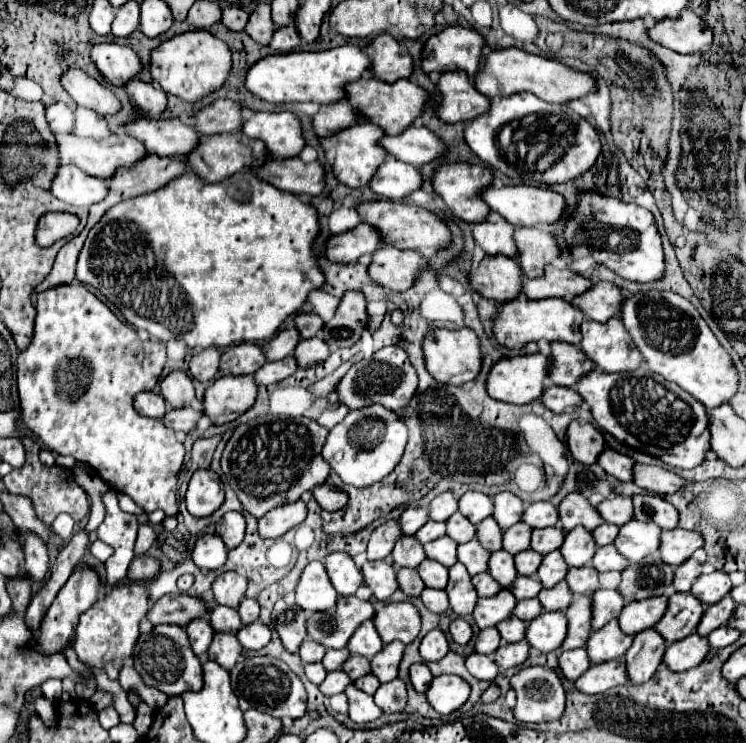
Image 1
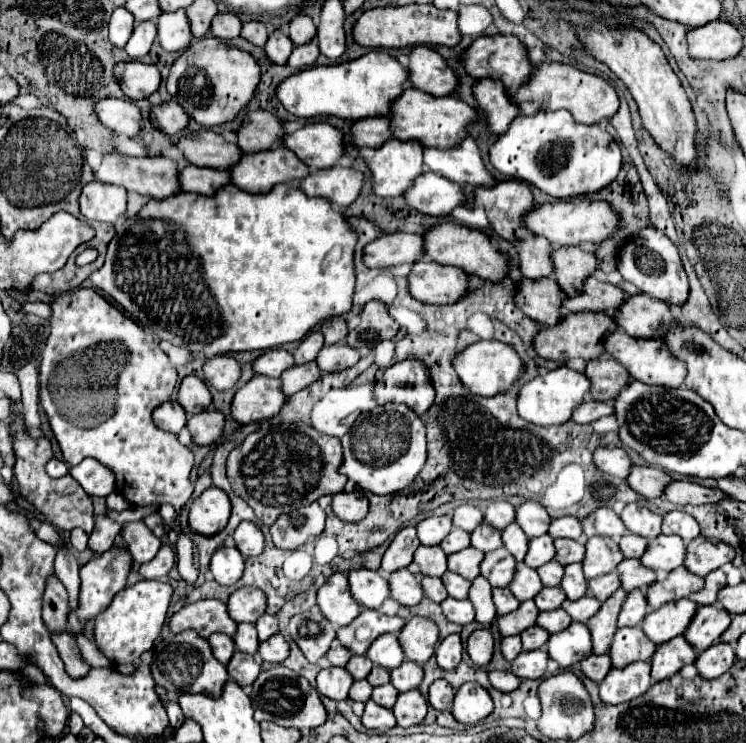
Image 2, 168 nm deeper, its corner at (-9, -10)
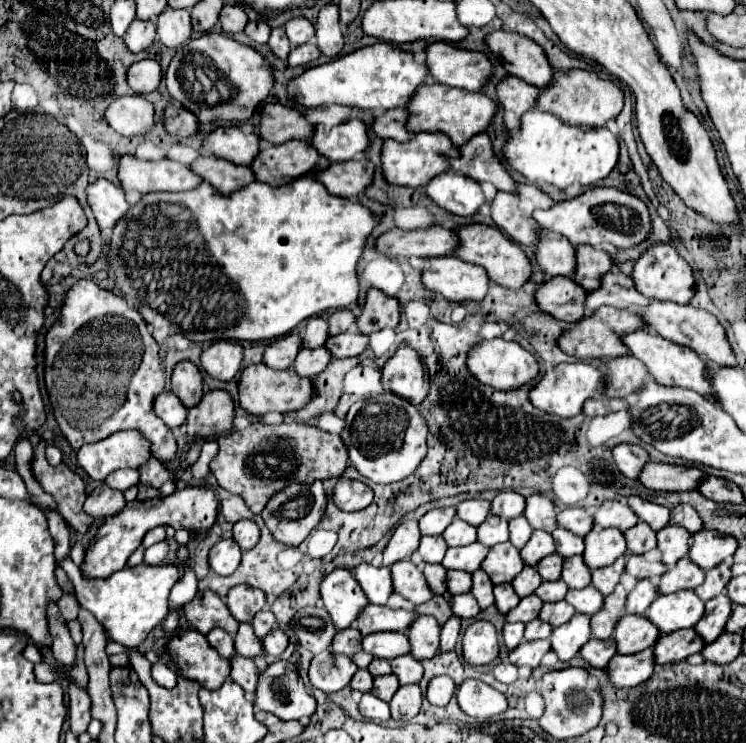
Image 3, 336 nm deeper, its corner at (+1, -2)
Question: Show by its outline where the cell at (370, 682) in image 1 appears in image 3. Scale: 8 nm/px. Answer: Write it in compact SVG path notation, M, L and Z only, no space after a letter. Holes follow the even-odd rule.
M380 675L374 679L374 687L372 687L372 693L376 697L380 697L382 701L390 701L392 695L396 693L398 689L398 679L396 675Z

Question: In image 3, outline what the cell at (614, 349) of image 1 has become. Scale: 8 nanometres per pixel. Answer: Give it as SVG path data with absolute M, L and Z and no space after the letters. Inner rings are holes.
M640 329L640 331L634 331L634 333L622 335L620 339L628 347L630 355L634 355L636 359L640 359L646 365L650 377L656 383L660 383L660 385L688 387L688 389L694 389L696 393L700 393L704 397L712 397L712 387L708 387L708 383L704 379L704 367L706 367L706 363L690 347L672 343L672 341L668 341L668 339L660 337L660 335L654 335L652 331L646 331L646 329Z

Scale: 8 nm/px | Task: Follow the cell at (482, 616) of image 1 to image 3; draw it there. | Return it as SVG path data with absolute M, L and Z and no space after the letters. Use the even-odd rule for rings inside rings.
M526 595L526 597L520 599L520 603L518 603L512 611L506 613L506 621L508 621L508 623L516 623L516 621L528 623L528 621L532 621L532 619L538 617L540 607L542 607L540 597L536 597L536 595Z

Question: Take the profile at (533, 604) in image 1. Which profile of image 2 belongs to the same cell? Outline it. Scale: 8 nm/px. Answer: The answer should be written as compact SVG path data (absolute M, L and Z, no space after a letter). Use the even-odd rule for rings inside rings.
M554 609L554 611L542 611L538 615L538 625L544 627L548 633L558 633L564 631L568 625L572 623L572 619L566 615L566 611L562 609Z

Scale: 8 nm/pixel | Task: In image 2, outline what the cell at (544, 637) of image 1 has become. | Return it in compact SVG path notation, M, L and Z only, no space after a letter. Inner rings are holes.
M574 621L568 629L550 635L548 639L548 653L554 661L560 663L562 669L586 659L592 653L590 631L584 623Z

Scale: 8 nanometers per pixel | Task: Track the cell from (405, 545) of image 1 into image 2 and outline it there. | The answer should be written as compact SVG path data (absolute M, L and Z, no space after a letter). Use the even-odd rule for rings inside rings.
M420 545L420 547L416 549L414 561L420 565L420 573L422 573L422 575L442 577L442 575L448 571L446 557L448 557L448 555L442 551L440 545L434 545L434 547Z

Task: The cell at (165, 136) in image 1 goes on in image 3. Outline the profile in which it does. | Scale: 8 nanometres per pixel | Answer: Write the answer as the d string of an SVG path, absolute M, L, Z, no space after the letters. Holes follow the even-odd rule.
M218 127L204 137L200 153L248 165L256 157L258 145L260 137L256 133L244 133L238 127Z

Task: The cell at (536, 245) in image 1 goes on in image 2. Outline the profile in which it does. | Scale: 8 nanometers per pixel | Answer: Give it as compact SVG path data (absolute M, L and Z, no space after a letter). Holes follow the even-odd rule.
M562 247L556 249L554 255L554 277L564 293L580 295L582 283L588 279L598 265L598 259L590 251L582 251L580 247Z

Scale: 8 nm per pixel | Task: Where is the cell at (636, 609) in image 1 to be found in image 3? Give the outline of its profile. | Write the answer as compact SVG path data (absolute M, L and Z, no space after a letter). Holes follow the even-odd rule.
M676 591L670 595L660 595L644 615L660 629L660 633L672 633L694 627L704 615L704 603L694 591Z

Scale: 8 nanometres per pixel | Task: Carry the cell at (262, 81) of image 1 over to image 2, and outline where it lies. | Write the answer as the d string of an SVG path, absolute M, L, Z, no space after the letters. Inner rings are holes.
M372 51L360 59L304 69L278 85L280 103L296 117L312 119L316 115L334 115L340 119L368 119L368 117L388 117L390 107L398 95L402 95L404 85L410 79L410 71L402 67L386 51Z

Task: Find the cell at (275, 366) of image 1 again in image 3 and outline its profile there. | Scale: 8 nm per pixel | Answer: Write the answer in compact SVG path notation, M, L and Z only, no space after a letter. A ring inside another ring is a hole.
M324 347L300 349L300 353L296 355L296 359L292 363L292 369L300 377L316 377L318 373L322 373L326 369L330 359L332 359L332 355L328 355L328 351Z

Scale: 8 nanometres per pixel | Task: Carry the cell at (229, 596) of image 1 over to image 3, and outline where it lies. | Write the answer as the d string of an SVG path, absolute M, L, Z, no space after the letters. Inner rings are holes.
M236 585L228 591L226 605L238 621L250 623L252 617L266 605L266 595L260 589L248 585Z

